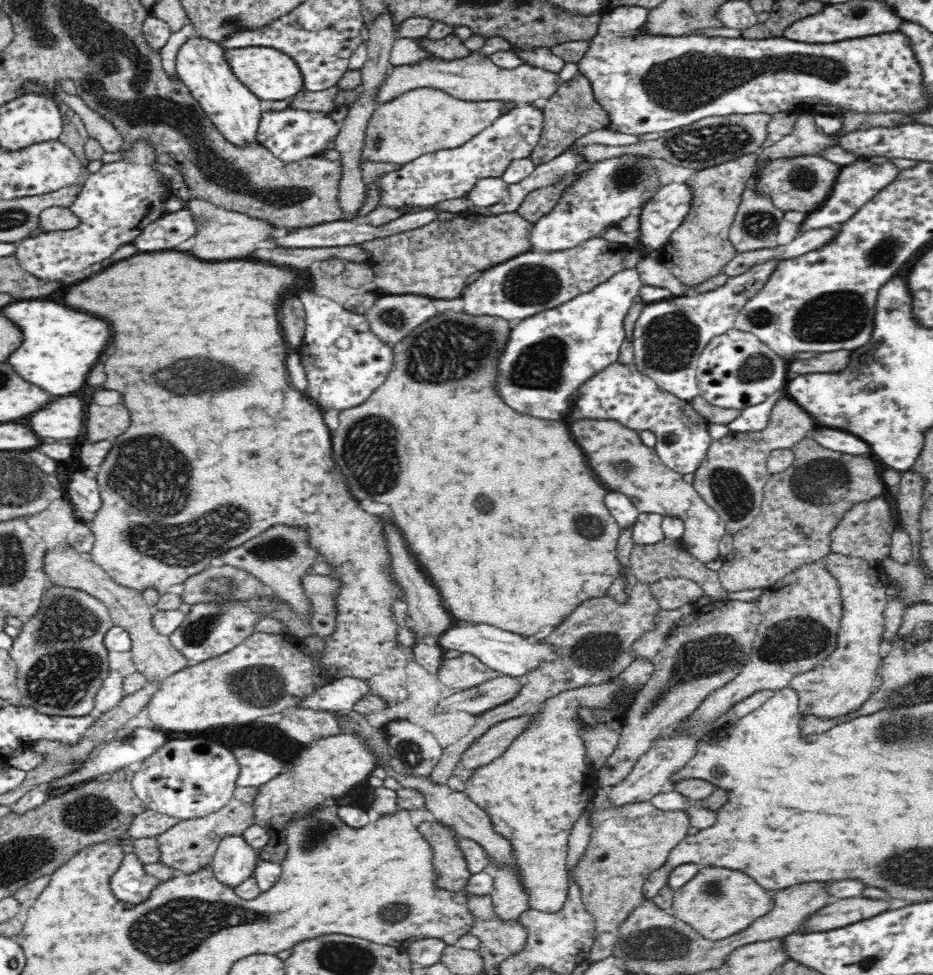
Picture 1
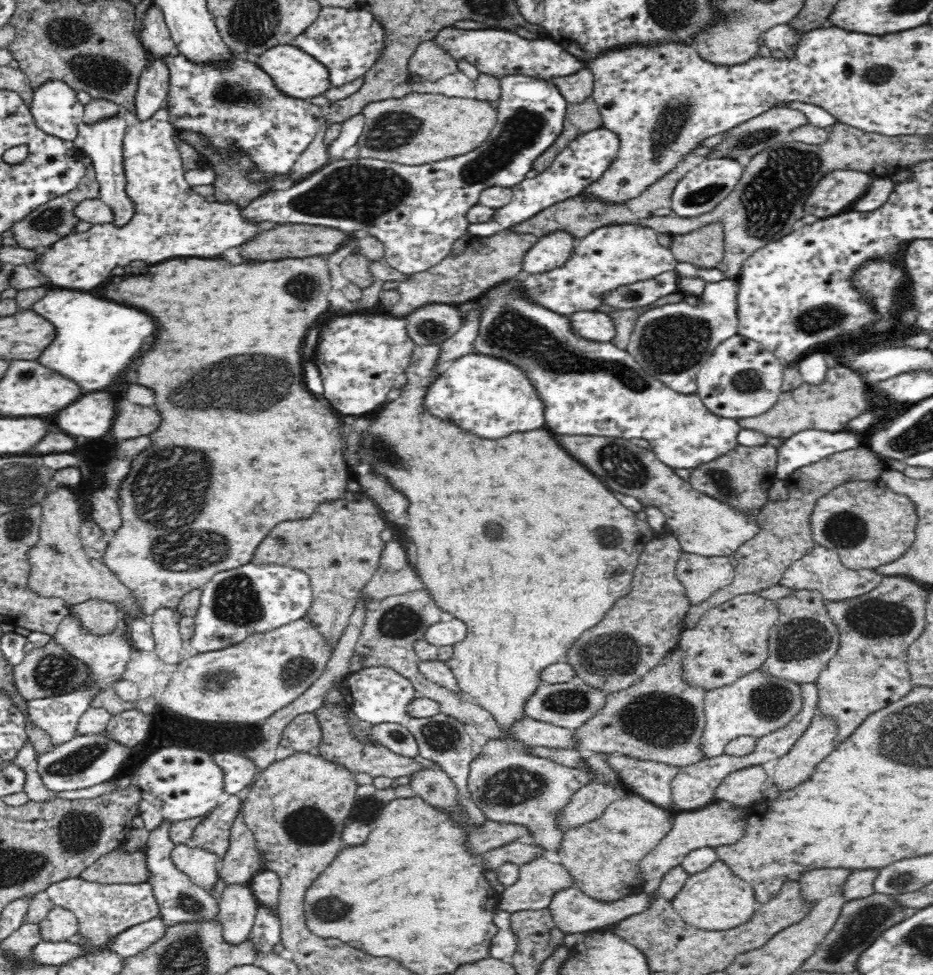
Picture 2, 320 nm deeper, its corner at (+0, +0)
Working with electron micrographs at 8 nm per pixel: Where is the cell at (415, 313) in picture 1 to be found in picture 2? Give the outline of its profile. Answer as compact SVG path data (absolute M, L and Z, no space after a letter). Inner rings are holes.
M427 304L408 318L408 332L416 345L441 345L464 324L464 315L451 304Z

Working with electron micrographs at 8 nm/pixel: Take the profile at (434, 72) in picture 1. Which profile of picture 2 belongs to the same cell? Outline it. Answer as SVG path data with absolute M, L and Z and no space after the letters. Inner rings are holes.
M584 66L574 74L550 80L568 103L578 104L593 96L594 75Z

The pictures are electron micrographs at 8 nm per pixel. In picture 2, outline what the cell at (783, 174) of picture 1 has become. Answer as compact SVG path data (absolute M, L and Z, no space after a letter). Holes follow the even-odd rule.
M850 169L825 174L806 200L806 215L812 214L818 219L826 219L847 213L862 196L868 194L873 177Z

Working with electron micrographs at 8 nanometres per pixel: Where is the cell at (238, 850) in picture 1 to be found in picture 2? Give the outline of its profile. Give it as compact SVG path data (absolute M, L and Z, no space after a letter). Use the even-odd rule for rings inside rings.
M228 885L219 898L219 923L222 936L231 946L248 942L260 902L246 885Z

